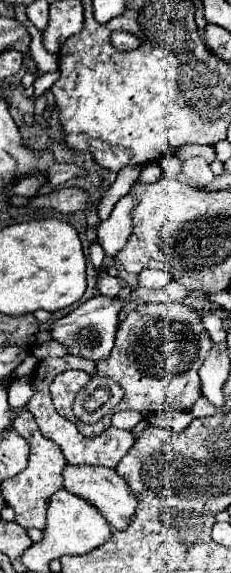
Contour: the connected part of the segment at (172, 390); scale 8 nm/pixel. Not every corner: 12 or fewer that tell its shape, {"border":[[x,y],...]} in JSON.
{"border":[[139,304],[97,374],[125,396],[83,424],[83,370],[51,384],[59,414],[101,434],[119,410],[191,410],[211,350],[187,304]]}

